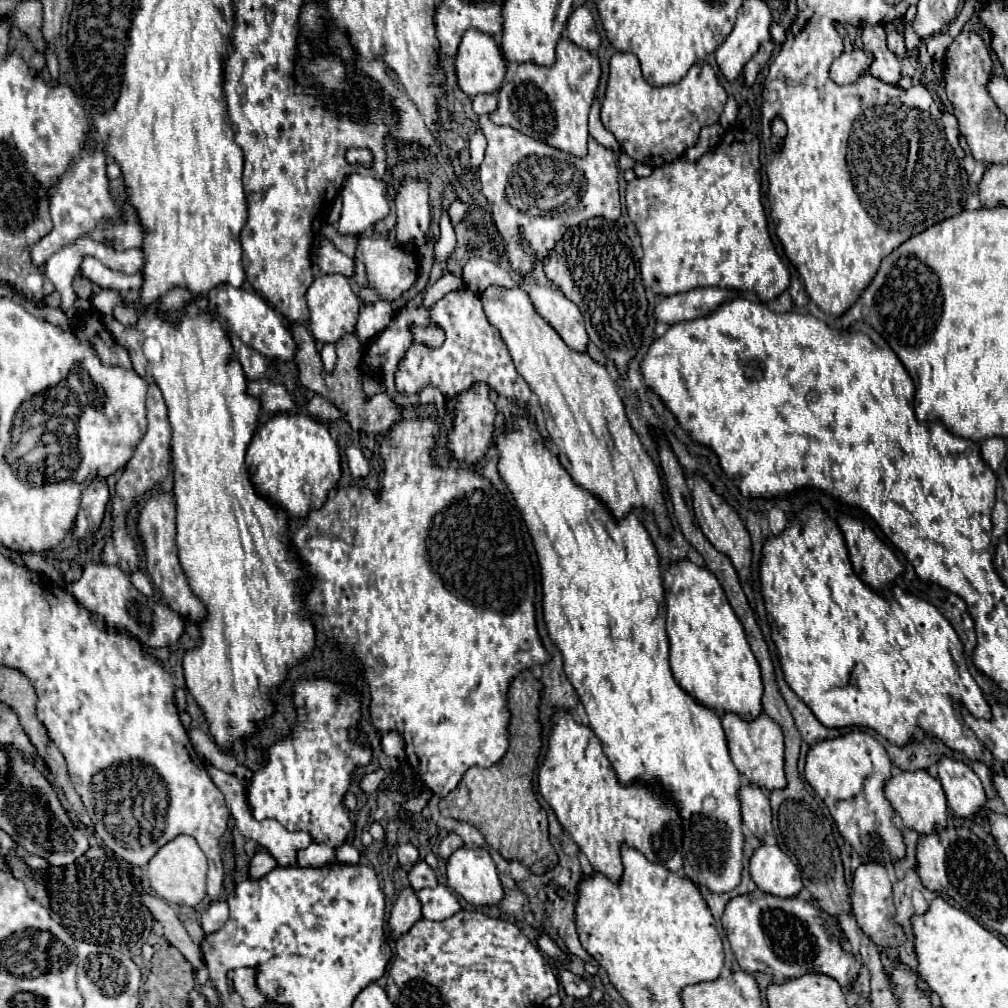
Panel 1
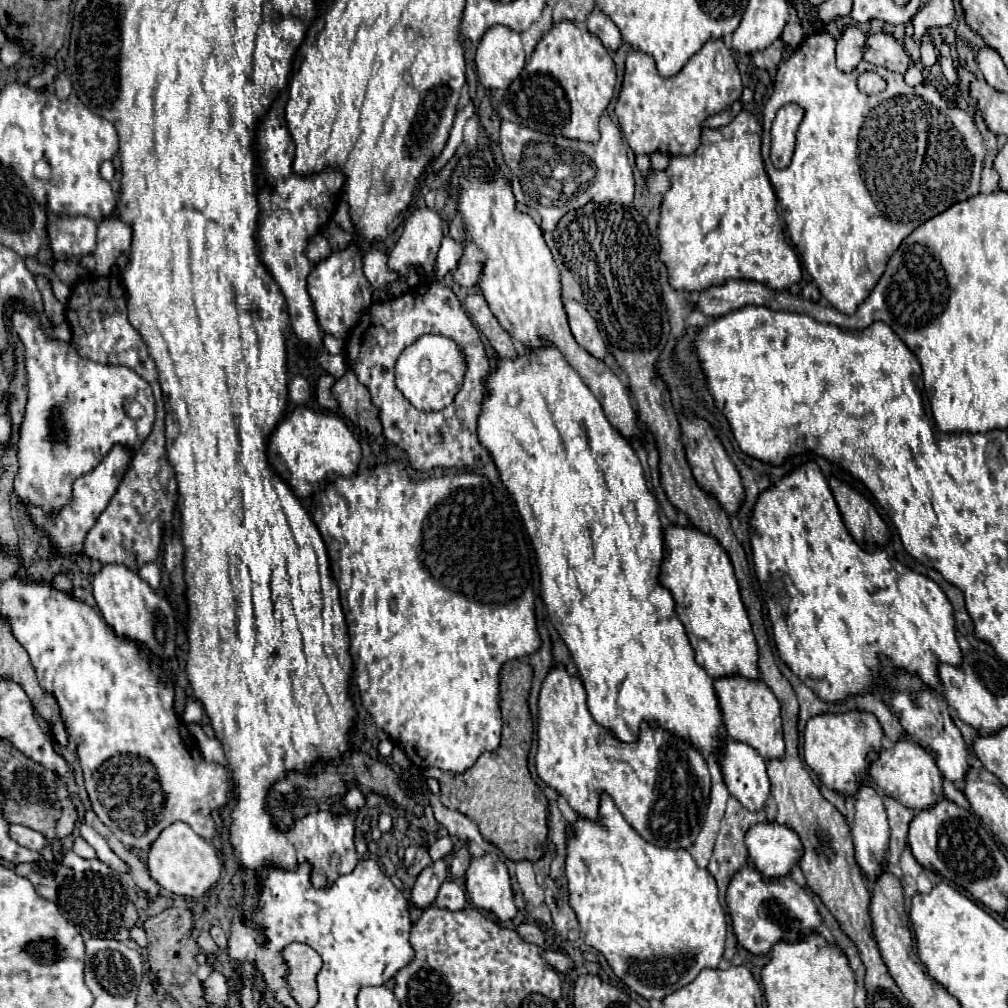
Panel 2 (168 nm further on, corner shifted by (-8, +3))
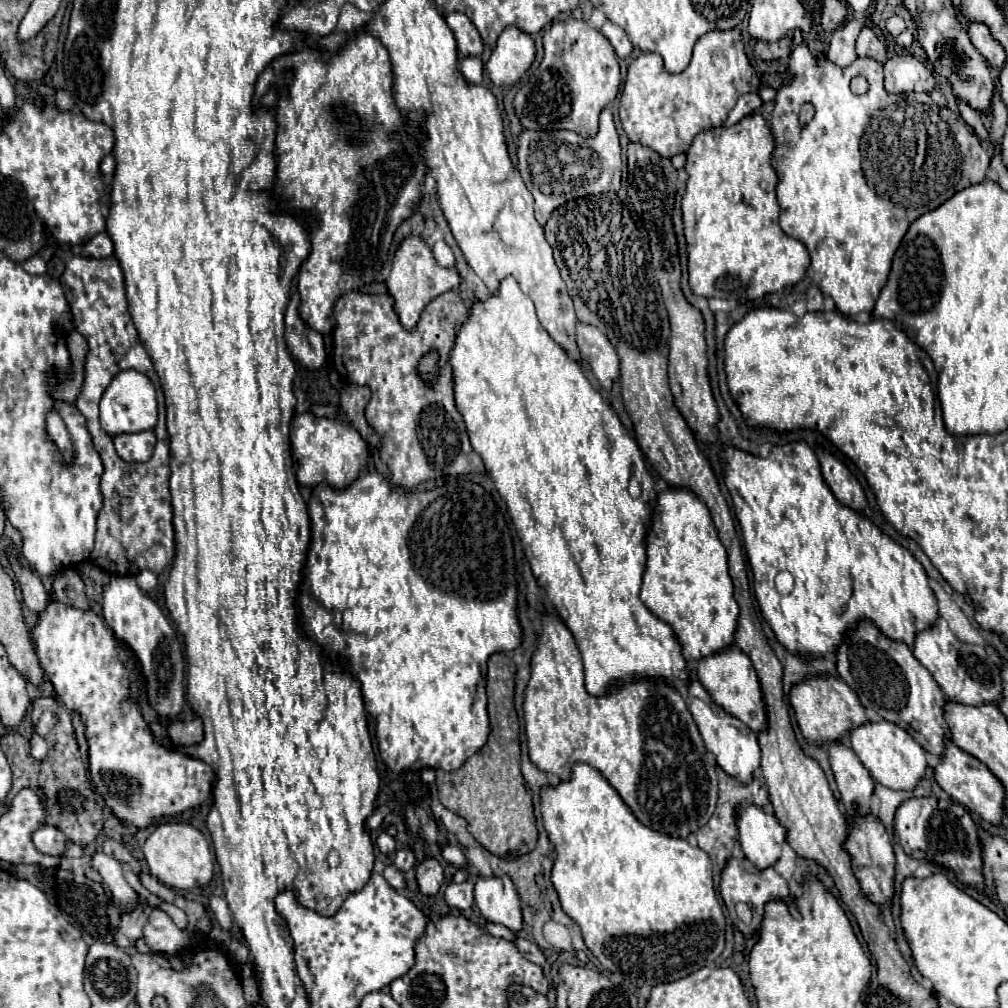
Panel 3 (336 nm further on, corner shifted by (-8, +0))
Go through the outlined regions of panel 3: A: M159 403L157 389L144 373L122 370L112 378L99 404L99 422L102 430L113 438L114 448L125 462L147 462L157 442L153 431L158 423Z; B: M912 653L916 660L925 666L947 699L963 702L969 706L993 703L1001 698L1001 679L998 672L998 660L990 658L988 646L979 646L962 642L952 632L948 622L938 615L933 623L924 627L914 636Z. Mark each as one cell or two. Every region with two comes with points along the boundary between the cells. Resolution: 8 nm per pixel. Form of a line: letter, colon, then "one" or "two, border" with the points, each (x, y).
A: two, border (152, 430), (146, 429), (139, 432), (119, 433), (113, 438)
B: one

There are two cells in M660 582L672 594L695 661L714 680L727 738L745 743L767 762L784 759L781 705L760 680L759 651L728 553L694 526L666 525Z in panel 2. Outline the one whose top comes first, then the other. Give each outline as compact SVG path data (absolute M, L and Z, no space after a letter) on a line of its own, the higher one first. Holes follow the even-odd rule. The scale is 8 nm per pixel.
M666 525L660 582L672 594L695 661L712 680L740 676L760 680L759 651L728 553L694 526Z
M733 676L714 680L714 688L720 703L727 738L752 747L752 750L756 750L757 755L767 762L784 759L786 744L781 705L768 686L765 686L762 680L752 682L740 676Z

